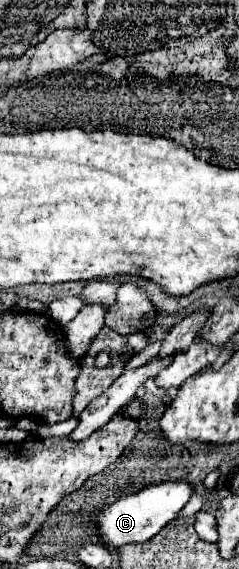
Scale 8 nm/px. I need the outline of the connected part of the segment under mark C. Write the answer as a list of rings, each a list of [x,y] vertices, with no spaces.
[[[168,480],[160,484],[152,484],[142,488],[136,494],[120,496],[116,502],[100,508],[96,516],[98,538],[108,548],[120,548],[124,544],[142,544],[154,538],[164,526],[174,522],[180,516],[180,510],[190,500],[194,492],[194,484],[186,480]]]

